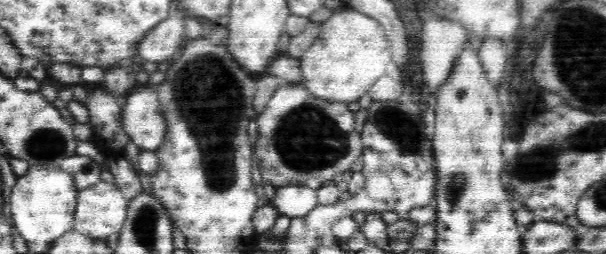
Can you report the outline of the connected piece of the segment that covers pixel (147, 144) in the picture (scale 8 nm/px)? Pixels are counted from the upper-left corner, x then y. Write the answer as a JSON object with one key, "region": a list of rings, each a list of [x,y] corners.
{"region":[[[154,89],[128,93],[121,114],[125,132],[140,149],[155,151],[163,143],[167,123]]]}

